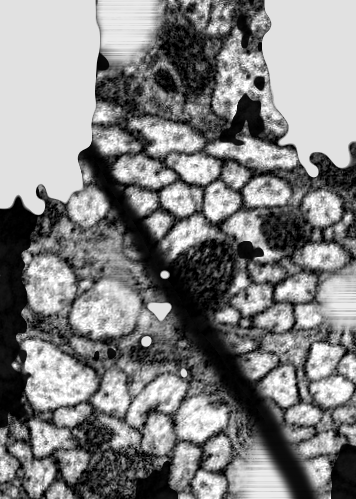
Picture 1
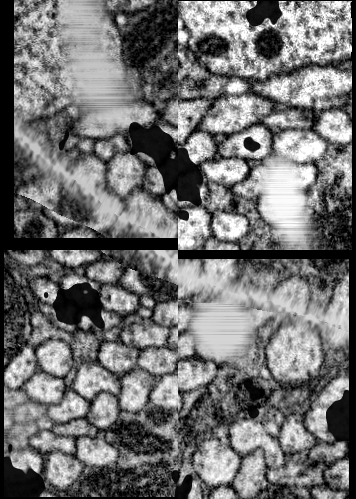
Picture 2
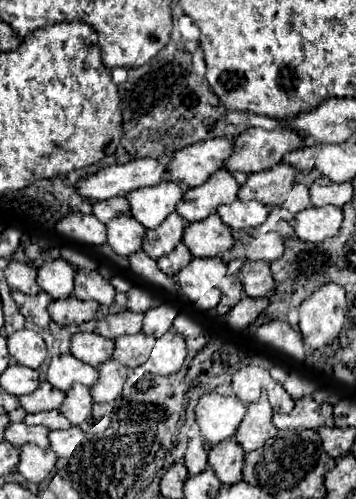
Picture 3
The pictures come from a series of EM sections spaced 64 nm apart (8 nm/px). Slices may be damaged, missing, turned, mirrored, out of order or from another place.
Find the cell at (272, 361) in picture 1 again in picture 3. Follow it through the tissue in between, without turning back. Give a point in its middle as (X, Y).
(90, 348)

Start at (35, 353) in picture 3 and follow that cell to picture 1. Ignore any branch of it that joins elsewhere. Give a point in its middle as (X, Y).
(321, 360)

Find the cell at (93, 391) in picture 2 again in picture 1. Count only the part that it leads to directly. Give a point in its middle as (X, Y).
(279, 385)

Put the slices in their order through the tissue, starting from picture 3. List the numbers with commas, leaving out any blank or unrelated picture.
3, 2, 1

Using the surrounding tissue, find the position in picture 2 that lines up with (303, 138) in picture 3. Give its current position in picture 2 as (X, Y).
(288, 101)

